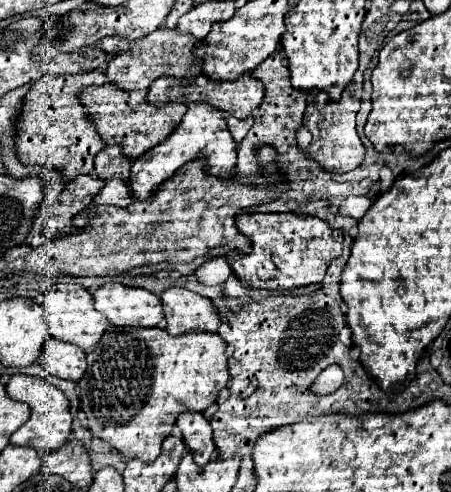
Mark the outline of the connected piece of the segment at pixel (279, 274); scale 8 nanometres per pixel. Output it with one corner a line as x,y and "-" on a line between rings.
240,213
236,227
252,243
252,251
230,261
232,273
250,289
292,291
310,283
320,283
328,265
342,255
342,233
330,229
318,217
300,217
294,213

